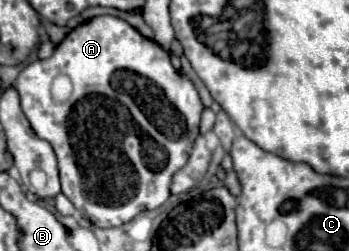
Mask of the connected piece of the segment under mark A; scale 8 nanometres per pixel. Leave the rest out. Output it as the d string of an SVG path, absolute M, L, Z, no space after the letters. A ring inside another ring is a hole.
M98 16L90 22L84 22L80 24L78 28L74 28L60 44L58 48L54 50L54 54L46 60L36 60L32 64L28 64L18 80L16 80L16 90L20 94L20 104L22 104L22 112L24 116L30 120L34 132L48 140L56 152L56 158L58 158L58 170L60 170L60 182L62 182L62 192L68 196L68 200L76 206L76 210L86 218L90 220L92 224L100 226L100 228L112 228L112 226L122 226L126 222L130 222L136 214L144 212L144 210L156 210L158 206L162 206L168 196L170 196L170 182L172 182L172 174L176 174L176 170L180 170L186 162L188 162L188 156L192 152L192 144L196 140L196 136L200 134L200 114L204 110L204 104L198 96L198 90L194 86L194 82L184 74L184 72L178 72L172 62L170 62L170 56L166 50L162 50L156 42L144 38L136 28L132 28L128 22L120 20L120 18L114 18L114 16ZM59 75L67 77L72 84L71 96L66 102L58 102L53 93L53 82Z

